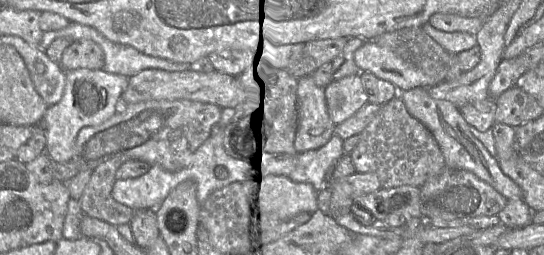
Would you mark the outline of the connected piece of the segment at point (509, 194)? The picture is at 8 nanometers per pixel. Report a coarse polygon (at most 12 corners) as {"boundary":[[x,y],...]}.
{"boundary":[[427,88],[399,94],[434,136],[448,168],[506,199],[521,188],[473,136],[459,108]]}

